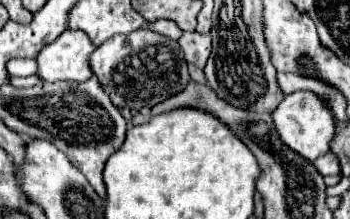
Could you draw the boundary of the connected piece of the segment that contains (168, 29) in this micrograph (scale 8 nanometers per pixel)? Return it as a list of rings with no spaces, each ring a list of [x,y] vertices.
[[[158,19],[158,23],[152,23],[148,25],[148,29],[160,33],[160,35],[166,35],[166,37],[172,37],[172,39],[178,39],[178,35],[182,35],[182,29],[178,27],[178,23],[170,21],[170,19]]]

